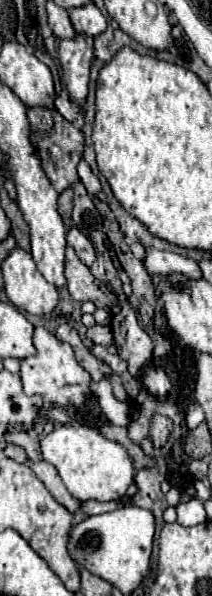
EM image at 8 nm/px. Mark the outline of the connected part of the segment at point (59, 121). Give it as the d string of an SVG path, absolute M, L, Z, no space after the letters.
M32 106L28 108L28 120L30 120L30 144L34 146L36 156L42 162L42 170L46 172L50 184L56 192L62 192L64 188L78 182L78 164L84 154L84 134L74 128L56 108L40 108Z

